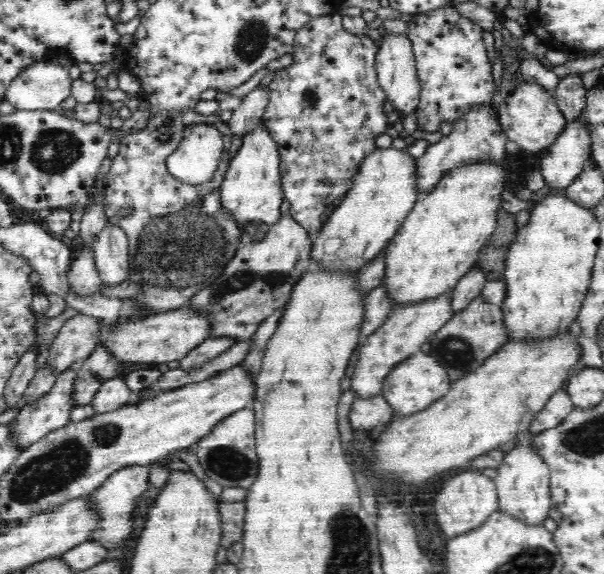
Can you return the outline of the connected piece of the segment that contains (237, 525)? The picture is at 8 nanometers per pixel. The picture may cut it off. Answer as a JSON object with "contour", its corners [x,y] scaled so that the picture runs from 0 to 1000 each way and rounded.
{"contour":[[[406,871],[391,876],[368,876],[359,880],[364,909],[368,911],[368,936],[364,949],[379,955],[386,946],[397,944],[404,932]]]}

